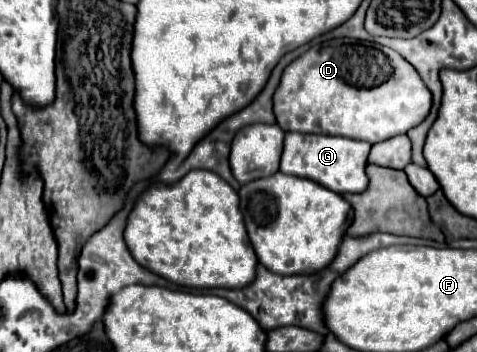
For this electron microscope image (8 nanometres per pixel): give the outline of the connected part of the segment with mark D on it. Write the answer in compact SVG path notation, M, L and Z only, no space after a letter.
M340 38L312 46L306 54L286 66L280 86L274 92L276 124L284 132L332 134L352 140L364 140L370 144L406 134L408 130L424 122L430 108L432 92L406 58L402 58L392 48L380 46L376 42L360 42L352 38Z

